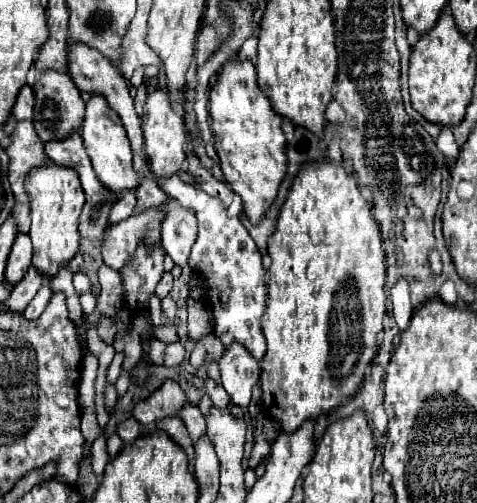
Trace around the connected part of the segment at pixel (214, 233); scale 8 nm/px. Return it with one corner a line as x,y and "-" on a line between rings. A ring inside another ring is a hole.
178,175
170,179
160,179
160,187
166,193
176,197
182,207
188,207
196,213
198,219
198,239
190,253
190,269
202,277
206,285
204,299
214,315
214,333
224,347
230,347
234,341
242,343
252,357
262,357
266,353
266,339
260,329
260,319
266,309
266,281
262,255
248,235
246,227
238,217
228,217
222,201
206,195
200,189
184,183

